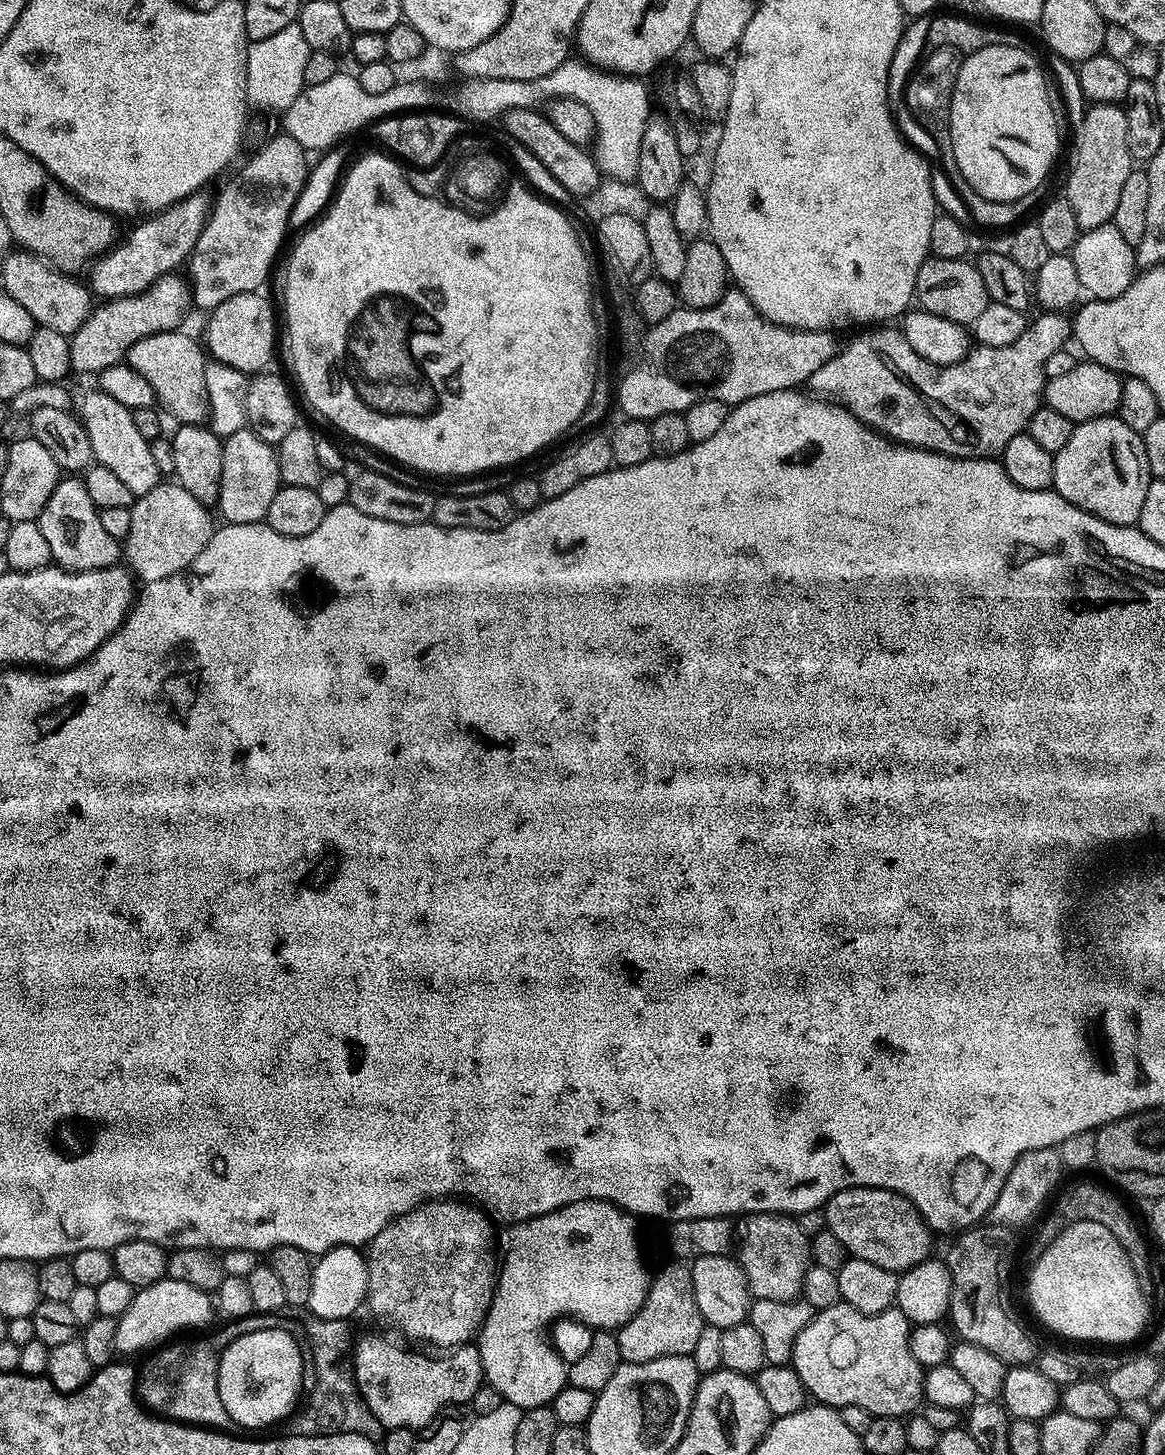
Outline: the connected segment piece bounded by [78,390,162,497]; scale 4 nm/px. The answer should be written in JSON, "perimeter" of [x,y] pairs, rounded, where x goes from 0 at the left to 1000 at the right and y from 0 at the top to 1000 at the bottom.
{"perimeter":[[[80,268],[67,275],[67,285],[74,298],[77,298],[77,307],[82,318],[91,320],[100,329],[112,337],[114,342],[124,341],[138,332],[139,328],[136,320],[132,318],[130,306],[122,298],[118,293],[115,293],[113,281],[105,279],[105,276],[94,274],[94,271],[85,268]]]}

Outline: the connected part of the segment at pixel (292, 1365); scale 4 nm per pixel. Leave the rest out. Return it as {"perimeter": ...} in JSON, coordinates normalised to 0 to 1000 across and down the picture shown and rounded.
{"perimeter":[[[220,913],[197,922],[187,932],[187,958],[200,979],[227,981],[239,978],[254,965],[261,940],[263,943],[258,922],[257,924],[244,913]]]}

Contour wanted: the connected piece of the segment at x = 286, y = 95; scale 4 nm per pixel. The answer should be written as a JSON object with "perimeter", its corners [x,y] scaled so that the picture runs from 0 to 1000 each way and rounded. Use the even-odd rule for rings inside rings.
{"perimeter":[[[255,15],[245,18],[234,25],[217,27],[212,34],[212,66],[217,75],[227,77],[242,78],[249,71],[263,59],[260,49],[263,48],[264,41],[267,33],[260,25],[259,19]]]}

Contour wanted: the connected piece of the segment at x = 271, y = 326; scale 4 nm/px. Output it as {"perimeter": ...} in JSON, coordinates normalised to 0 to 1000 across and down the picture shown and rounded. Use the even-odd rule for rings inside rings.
{"perimeter":[[[226,200],[201,202],[201,205],[194,205],[194,208],[178,215],[179,226],[174,231],[178,241],[181,247],[183,245],[190,247],[199,256],[223,257],[233,247],[233,241],[237,239],[239,217],[233,215],[233,209],[227,203]]]}

